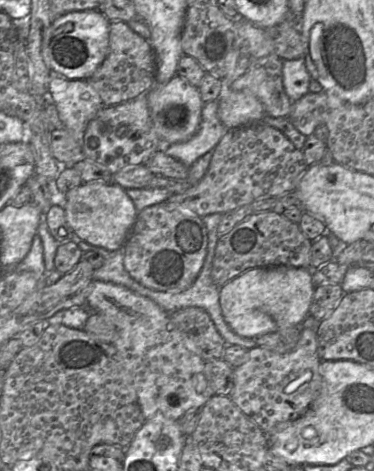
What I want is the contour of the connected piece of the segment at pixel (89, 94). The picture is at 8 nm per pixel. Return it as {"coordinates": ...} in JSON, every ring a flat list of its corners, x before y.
{"coordinates":[[52,77,49,99,55,104,63,128,81,144,89,122,104,108,98,92,87,80]]}

